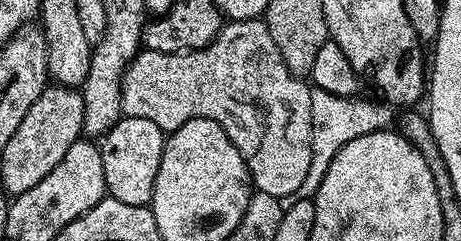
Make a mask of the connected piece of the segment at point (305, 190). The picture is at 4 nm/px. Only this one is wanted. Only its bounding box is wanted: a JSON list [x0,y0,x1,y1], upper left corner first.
[278,87,396,211]

